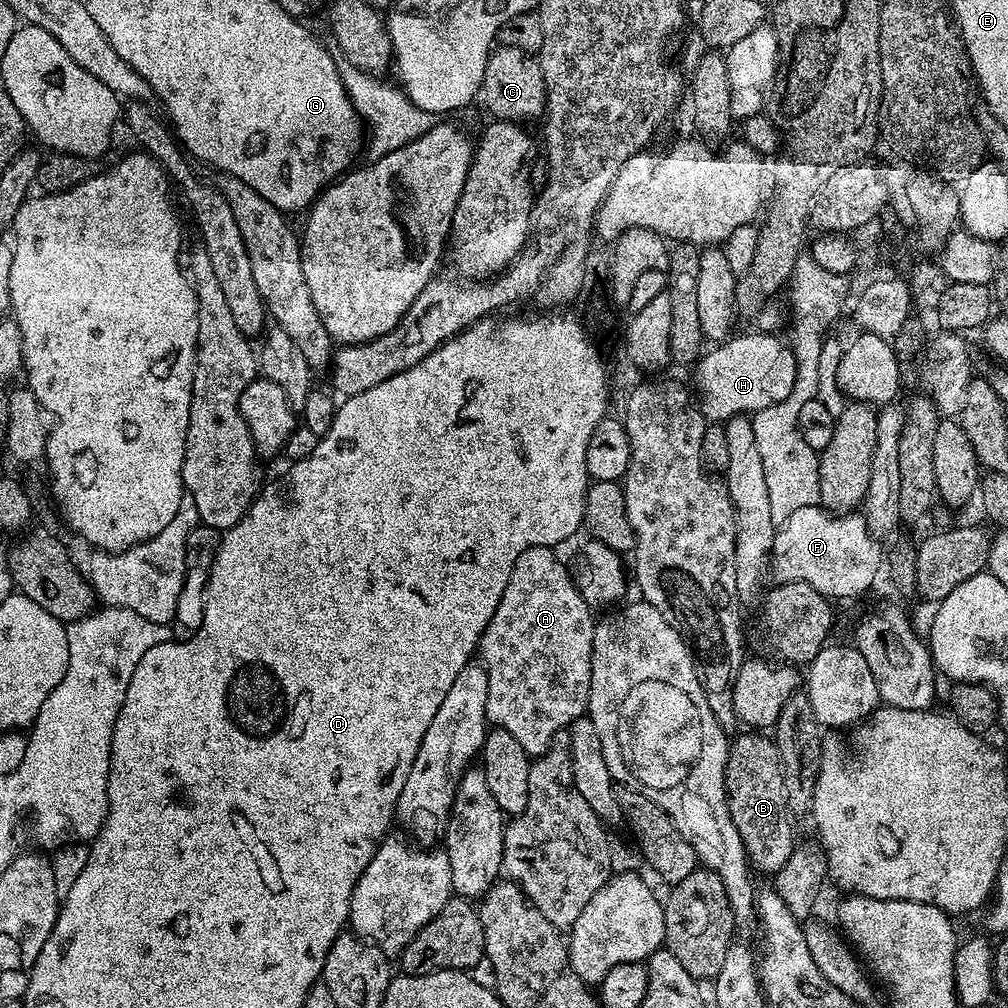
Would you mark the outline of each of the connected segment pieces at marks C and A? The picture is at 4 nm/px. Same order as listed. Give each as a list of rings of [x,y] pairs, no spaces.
[[[509,44],[493,47],[488,53],[479,99],[484,100],[485,110],[496,120],[529,122],[535,116],[543,117],[548,95],[539,59],[533,53],[523,52]]]
[[[527,548],[514,562],[502,602],[478,645],[488,675],[489,725],[513,735],[529,758],[541,756],[554,734],[587,713],[590,694],[594,612],[576,588],[569,566],[554,553],[552,548]]]

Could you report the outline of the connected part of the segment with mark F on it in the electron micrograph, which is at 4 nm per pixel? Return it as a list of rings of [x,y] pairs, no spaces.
[[[820,504],[802,506],[802,510],[794,510],[790,518],[779,525],[778,535],[774,538],[770,572],[782,584],[790,582],[806,582],[806,586],[814,586],[824,596],[856,596],[859,592],[868,592],[872,587],[875,575],[881,570],[882,548],[868,529],[863,515],[833,514]]]

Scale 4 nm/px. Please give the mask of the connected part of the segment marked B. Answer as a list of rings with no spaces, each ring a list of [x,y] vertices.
[[[760,732],[744,733],[748,734],[739,733],[729,745],[724,775],[727,804],[731,821],[737,827],[747,850],[749,863],[755,871],[760,870],[772,876],[789,861],[796,845],[785,776],[775,741]]]

